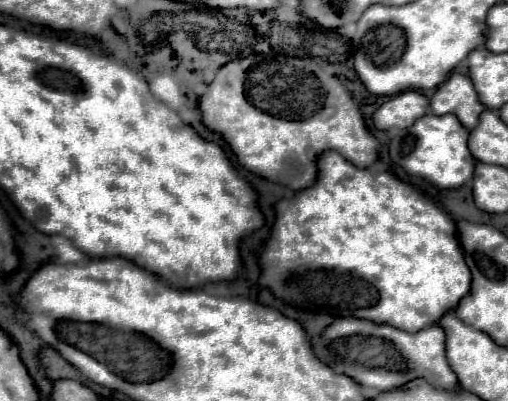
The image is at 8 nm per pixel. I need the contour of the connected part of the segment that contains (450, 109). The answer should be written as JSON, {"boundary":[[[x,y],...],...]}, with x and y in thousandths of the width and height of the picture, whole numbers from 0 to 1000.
{"boundary":[[[890,182],[846,242],[846,277],[854,287],[878,287],[890,282],[902,292],[902,302],[925,322],[933,307],[941,307],[941,287],[957,267],[941,257],[941,237],[917,187]]]}

